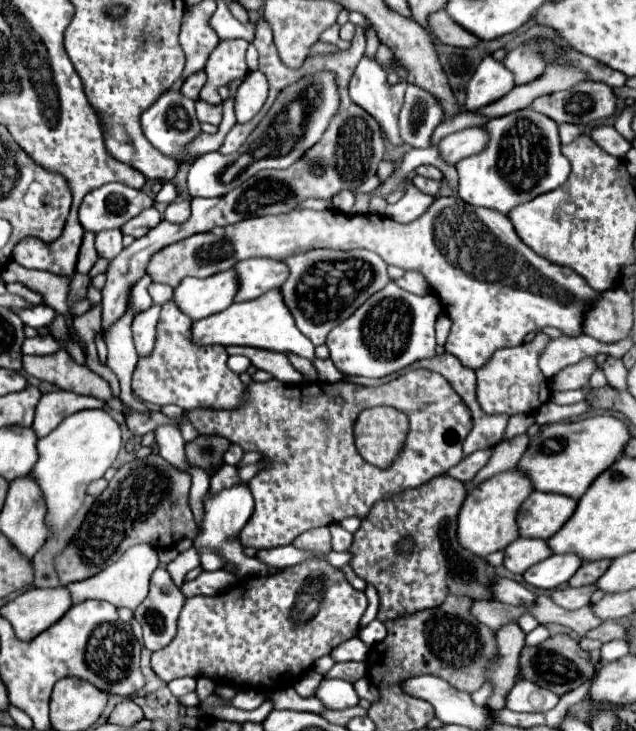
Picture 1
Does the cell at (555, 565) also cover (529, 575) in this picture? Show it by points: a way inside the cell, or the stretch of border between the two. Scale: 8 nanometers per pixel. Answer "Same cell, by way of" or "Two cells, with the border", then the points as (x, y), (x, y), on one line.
Same cell, by way of (551, 569), (533, 579)

